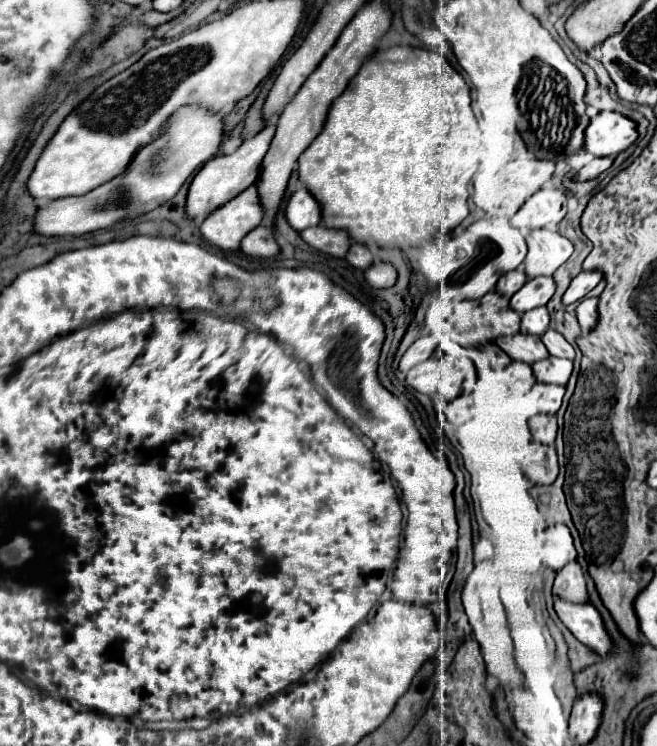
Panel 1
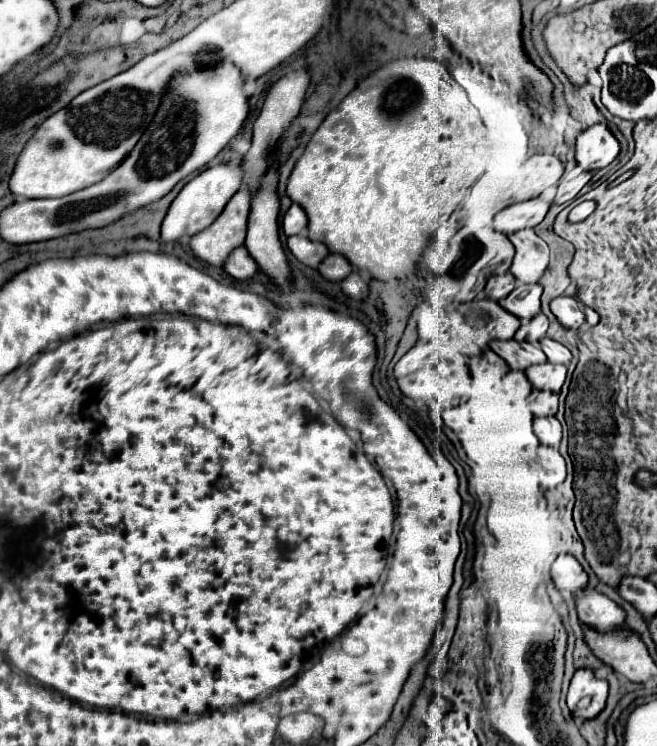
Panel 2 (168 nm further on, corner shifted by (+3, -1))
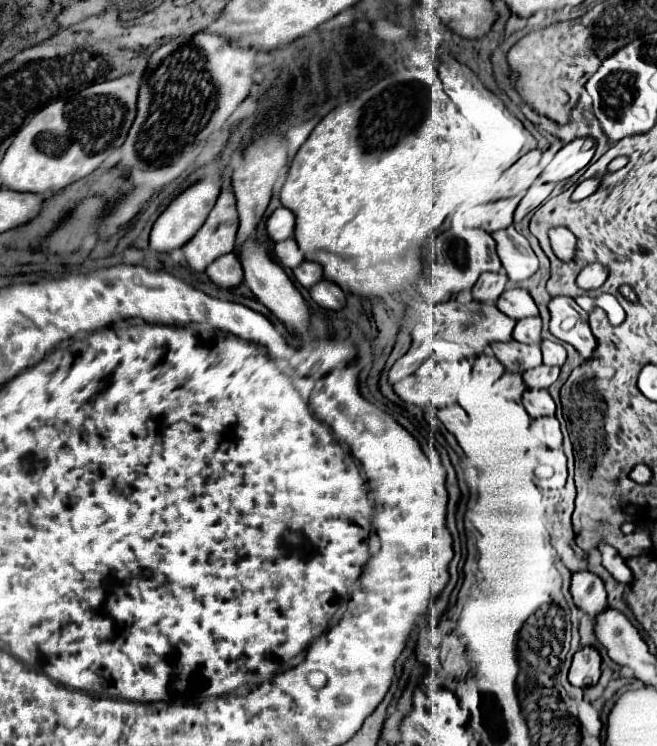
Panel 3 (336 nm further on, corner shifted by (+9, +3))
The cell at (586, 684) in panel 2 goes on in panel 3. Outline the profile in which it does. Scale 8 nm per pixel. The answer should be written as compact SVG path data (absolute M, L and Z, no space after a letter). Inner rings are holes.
M580 648L574 654L572 666L570 666L570 674L568 674L568 682L572 686L578 688L588 688L588 686L596 686L600 680L600 654L596 648Z

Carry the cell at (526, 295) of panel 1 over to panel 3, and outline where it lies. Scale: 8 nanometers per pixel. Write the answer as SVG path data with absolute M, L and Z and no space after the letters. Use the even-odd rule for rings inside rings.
M524 288L506 290L498 298L498 310L504 312L506 316L514 318L514 320L522 320L522 318L538 314L538 308L536 308L534 300L530 298L530 294L526 294Z

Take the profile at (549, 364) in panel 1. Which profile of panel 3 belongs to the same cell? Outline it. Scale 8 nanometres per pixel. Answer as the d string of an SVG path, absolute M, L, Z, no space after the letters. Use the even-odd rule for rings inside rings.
M540 364L538 368L534 370L526 370L522 374L524 378L524 384L528 388L550 388L550 384L556 382L560 374L560 368L558 366L546 366L546 364Z

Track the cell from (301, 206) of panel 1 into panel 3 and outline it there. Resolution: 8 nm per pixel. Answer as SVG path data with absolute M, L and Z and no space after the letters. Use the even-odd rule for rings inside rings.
M284 206L276 208L272 212L272 216L268 218L268 222L266 222L268 236L274 242L280 242L280 240L290 238L292 232L294 232L294 222L296 222L296 218L294 218L294 214L288 208L284 208Z

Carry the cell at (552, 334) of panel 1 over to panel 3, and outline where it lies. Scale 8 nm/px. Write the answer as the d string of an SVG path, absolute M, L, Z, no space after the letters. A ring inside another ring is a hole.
M542 340L542 354L544 354L544 364L548 366L562 366L566 360L564 346L550 340Z

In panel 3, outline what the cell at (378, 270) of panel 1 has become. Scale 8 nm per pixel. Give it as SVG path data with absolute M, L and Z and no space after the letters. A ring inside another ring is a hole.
M322 280L318 282L314 288L310 288L310 294L314 298L316 304L320 304L322 308L328 308L328 310L340 310L346 306L346 292L330 282L330 280Z

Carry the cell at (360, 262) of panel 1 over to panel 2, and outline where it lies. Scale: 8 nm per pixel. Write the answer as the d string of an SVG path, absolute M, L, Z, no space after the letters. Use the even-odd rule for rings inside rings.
M330 254L330 256L326 256L320 262L318 272L328 282L342 282L352 272L352 266L350 266L350 262L346 258L340 258L336 254Z

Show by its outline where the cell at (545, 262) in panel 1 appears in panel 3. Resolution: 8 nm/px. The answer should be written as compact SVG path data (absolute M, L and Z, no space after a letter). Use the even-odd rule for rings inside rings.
M514 226L494 232L492 238L496 240L498 256L502 252L502 266L512 282L522 282L538 270L538 258L530 242Z

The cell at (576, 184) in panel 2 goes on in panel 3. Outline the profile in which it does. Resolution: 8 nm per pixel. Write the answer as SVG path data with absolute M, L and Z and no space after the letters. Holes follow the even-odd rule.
M536 182L536 184L532 184L530 190L526 192L526 196L522 198L516 214L514 214L514 222L522 220L528 212L536 210L536 206L540 206L540 202L544 202L544 200L552 194L552 190L554 190L556 186L558 186L558 184L550 184L550 182L544 182L544 184L542 184L542 182Z

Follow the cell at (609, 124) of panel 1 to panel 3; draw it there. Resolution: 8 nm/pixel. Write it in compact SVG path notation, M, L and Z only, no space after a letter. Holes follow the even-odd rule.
M576 138L562 146L562 150L556 154L556 158L548 164L548 168L542 172L540 178L548 182L564 182L582 168L586 168L596 154L596 142L594 138Z

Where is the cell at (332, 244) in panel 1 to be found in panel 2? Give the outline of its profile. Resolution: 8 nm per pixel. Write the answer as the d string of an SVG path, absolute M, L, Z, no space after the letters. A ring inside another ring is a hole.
M290 236L288 248L296 256L296 260L310 268L316 268L328 256L328 248L324 244L310 242L306 236Z

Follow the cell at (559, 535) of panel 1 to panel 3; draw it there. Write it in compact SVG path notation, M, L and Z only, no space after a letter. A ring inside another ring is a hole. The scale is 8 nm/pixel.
M572 572L570 594L574 598L574 604L588 612L590 616L596 616L598 612L608 608L604 584L592 572Z

